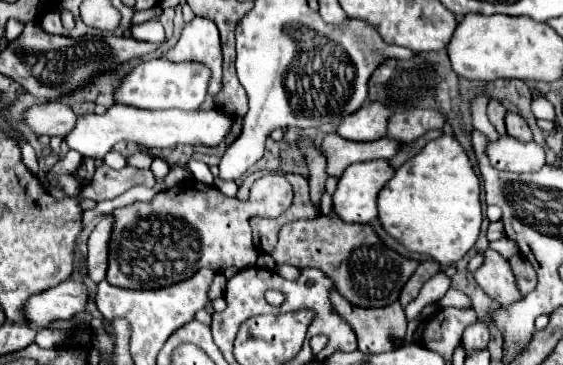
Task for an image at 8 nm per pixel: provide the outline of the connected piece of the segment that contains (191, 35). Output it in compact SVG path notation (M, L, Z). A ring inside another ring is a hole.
M195 18L185 24L179 42L163 52L165 60L171 62L199 62L211 70L207 94L215 96L221 90L221 44L219 30L209 18Z

